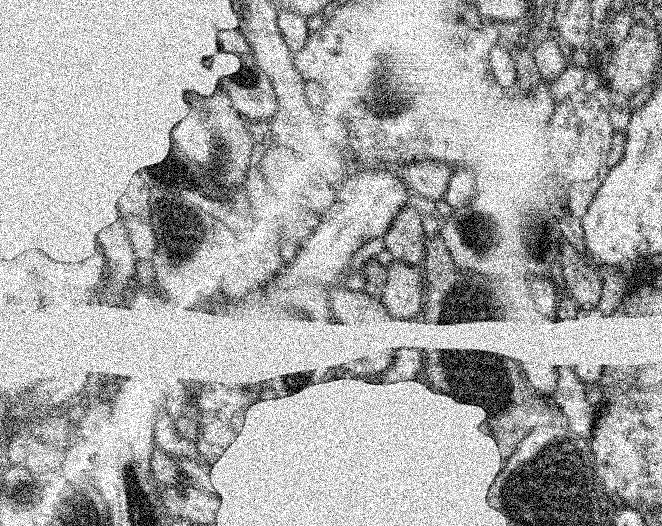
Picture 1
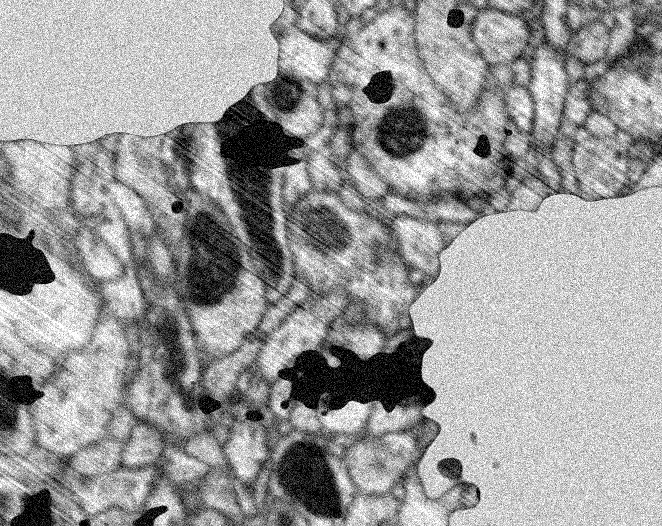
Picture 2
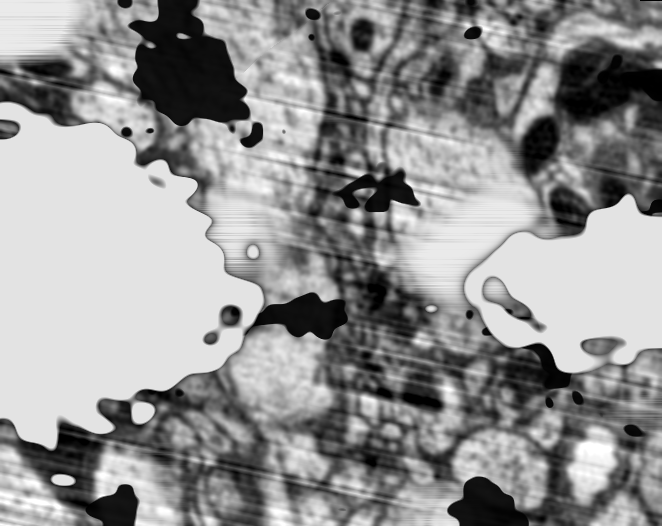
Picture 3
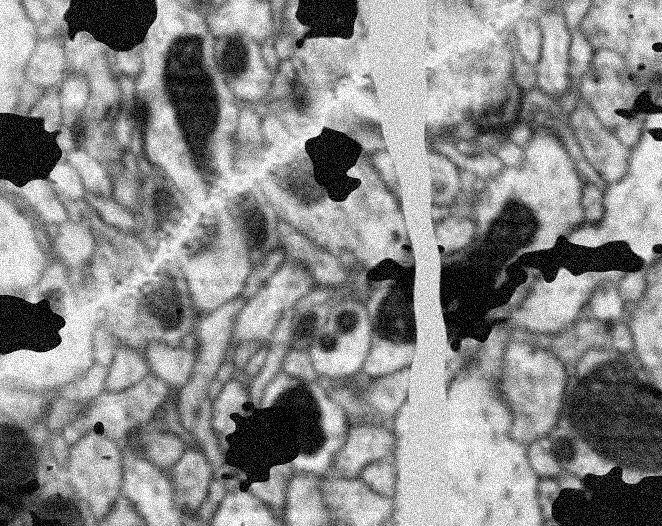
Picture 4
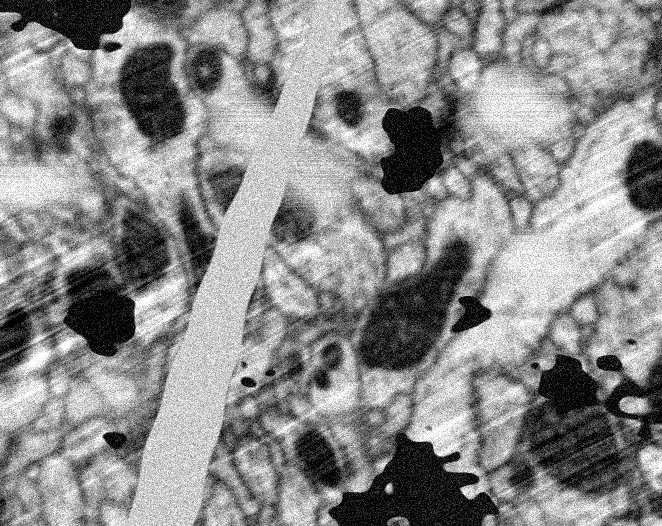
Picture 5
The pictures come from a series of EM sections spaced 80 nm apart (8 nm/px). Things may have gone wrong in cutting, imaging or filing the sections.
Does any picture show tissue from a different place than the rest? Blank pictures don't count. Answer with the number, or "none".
3

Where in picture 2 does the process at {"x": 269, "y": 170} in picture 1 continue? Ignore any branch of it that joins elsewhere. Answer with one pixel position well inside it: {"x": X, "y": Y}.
{"x": 326, "y": 176}

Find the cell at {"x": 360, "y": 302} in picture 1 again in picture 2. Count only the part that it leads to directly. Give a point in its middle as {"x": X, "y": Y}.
{"x": 367, "y": 340}

